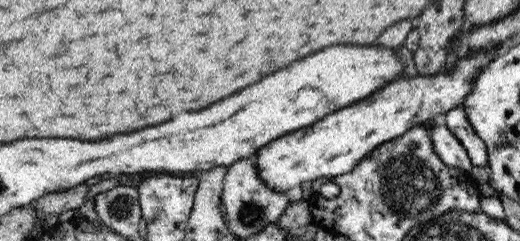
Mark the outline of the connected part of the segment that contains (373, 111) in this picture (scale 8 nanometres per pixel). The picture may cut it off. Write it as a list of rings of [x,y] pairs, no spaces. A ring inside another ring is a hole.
[[[479,51],[479,53],[465,54],[457,59],[457,65],[449,69],[437,73],[437,75],[421,76],[407,80],[405,78],[397,79],[389,85],[385,85],[381,91],[373,93],[373,95],[330,113],[323,117],[317,123],[297,129],[283,137],[279,137],[275,141],[271,141],[269,145],[265,145],[261,150],[254,155],[253,163],[259,179],[265,183],[267,188],[279,194],[285,194],[294,187],[302,187],[304,184],[309,184],[312,181],[321,178],[337,178],[338,175],[348,174],[365,158],[369,153],[373,152],[379,145],[385,144],[387,141],[393,140],[395,137],[400,137],[407,129],[415,126],[426,126],[427,121],[433,121],[434,116],[440,122],[444,113],[455,106],[461,106],[464,97],[471,89],[473,71],[475,67],[480,69],[489,63],[492,59],[487,57],[487,53]]]

